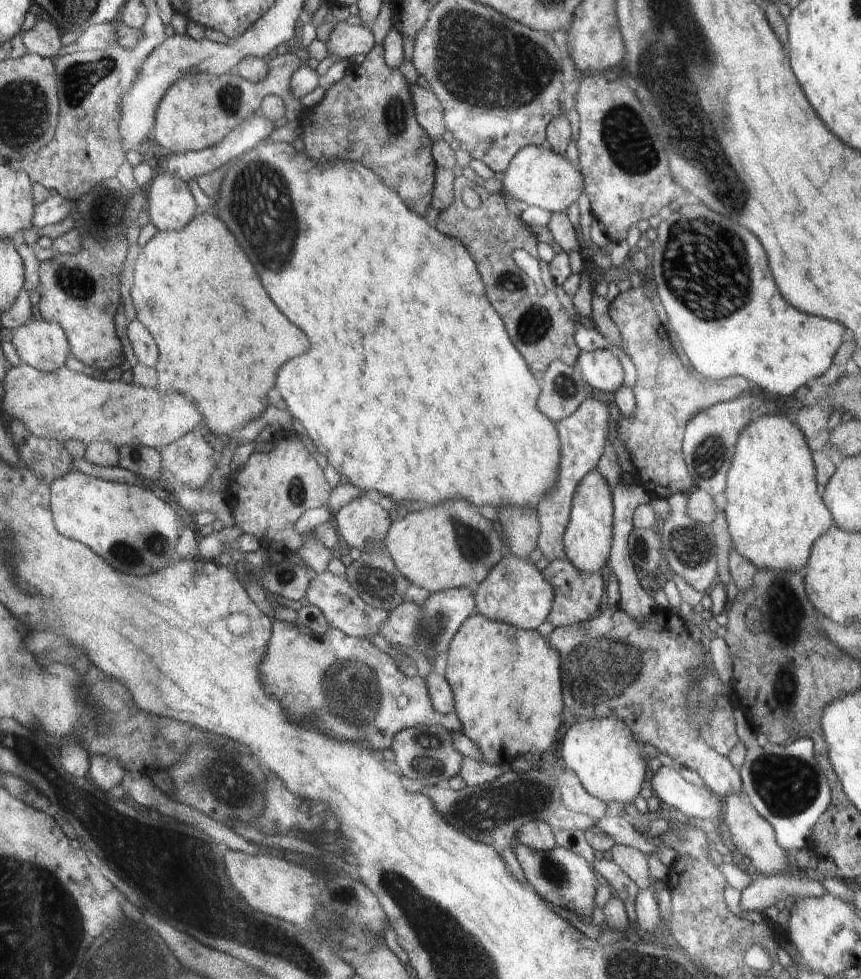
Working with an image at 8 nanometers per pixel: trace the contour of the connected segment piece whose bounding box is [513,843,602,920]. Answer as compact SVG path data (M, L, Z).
M520 843L513 851L530 888L535 890L541 898L564 909L574 910L576 914L589 920L594 912L594 894L596 894L596 888L602 884L602 880L598 880L594 867L588 864L583 856L560 846L554 847L550 852L542 852Z

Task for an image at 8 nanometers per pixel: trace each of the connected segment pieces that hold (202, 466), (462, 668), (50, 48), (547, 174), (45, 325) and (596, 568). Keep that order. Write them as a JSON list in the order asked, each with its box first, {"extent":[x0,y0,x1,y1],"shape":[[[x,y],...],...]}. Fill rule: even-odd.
[{"extent":[160,431,219,490],"shape":[[[192,431],[178,442],[160,450],[164,472],[170,470],[177,481],[200,490],[211,482],[218,468],[219,454],[204,436]]]},{"extent":[445,614,562,768],"shape":[[[482,614],[472,615],[462,623],[462,626],[455,632],[449,644],[445,677],[452,689],[454,698],[456,698],[455,712],[456,714],[460,712],[458,716],[461,722],[464,720],[462,722],[462,732],[480,749],[482,761],[489,765],[505,768],[518,759],[518,756],[524,756],[528,752],[544,752],[544,750],[548,750],[552,746],[552,742],[554,742],[554,738],[558,734],[558,728],[562,724],[562,720],[560,720],[560,714],[562,714],[560,669],[562,669],[562,664],[560,662],[562,662],[562,657],[558,656],[558,651],[550,648],[546,644],[546,640],[540,634],[536,634],[535,630],[521,629],[506,623],[501,623],[500,621],[493,621]]]},{"extent":[22,20,65,59],"shape":[[[39,20],[37,24],[22,34],[28,52],[58,59],[64,46],[65,34],[48,20]]]},{"extent":[502,145,586,214],"shape":[[[541,145],[522,148],[504,174],[502,184],[511,196],[530,206],[542,208],[547,214],[566,212],[568,206],[577,202],[586,186],[582,170],[567,154],[555,154]]]},{"extent":[12,319,72,373],"shape":[[[46,319],[16,329],[12,342],[24,363],[47,373],[67,366],[72,345],[67,329]]]},{"extent":[563,469,614,573],"shape":[[[597,469],[591,470],[578,483],[573,494],[569,523],[563,534],[566,558],[582,573],[600,573],[611,556],[614,542],[614,497]]]}]

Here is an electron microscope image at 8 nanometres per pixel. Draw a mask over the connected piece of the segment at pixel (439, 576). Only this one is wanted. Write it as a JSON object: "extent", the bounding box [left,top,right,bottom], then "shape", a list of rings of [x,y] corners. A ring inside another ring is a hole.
{"extent":[383,500,502,593],"shape":[[[464,500],[444,502],[438,506],[424,508],[420,512],[410,512],[410,508],[402,508],[398,511],[383,546],[392,557],[398,572],[410,584],[425,588],[430,593],[460,587],[476,588],[487,578],[491,568],[502,559],[502,540],[496,534],[492,523],[482,518],[476,510],[472,510]]]}

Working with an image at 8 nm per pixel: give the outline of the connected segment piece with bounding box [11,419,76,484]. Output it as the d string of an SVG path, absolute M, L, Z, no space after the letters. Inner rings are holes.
M14 419L11 434L24 464L33 467L52 484L76 470L75 457L61 440L36 436L20 419Z

